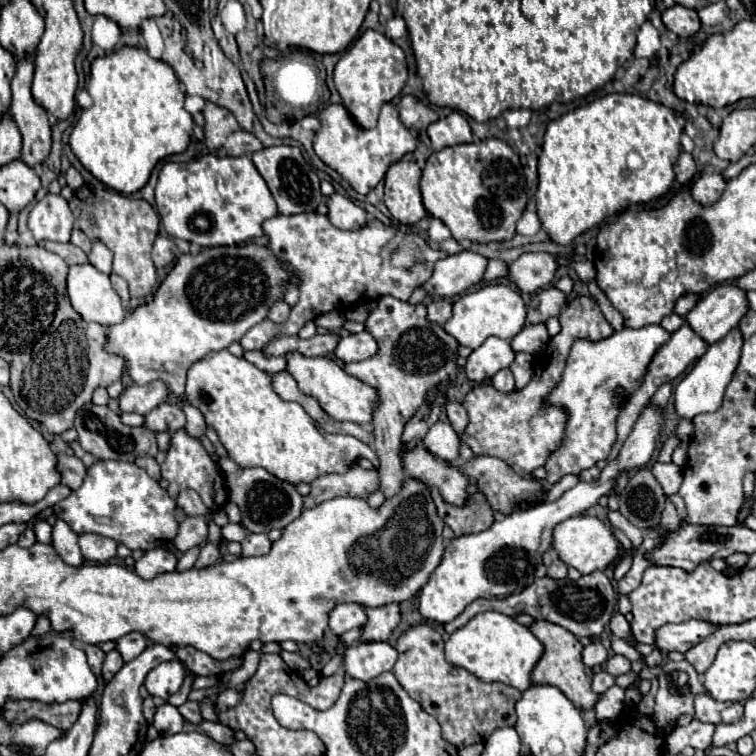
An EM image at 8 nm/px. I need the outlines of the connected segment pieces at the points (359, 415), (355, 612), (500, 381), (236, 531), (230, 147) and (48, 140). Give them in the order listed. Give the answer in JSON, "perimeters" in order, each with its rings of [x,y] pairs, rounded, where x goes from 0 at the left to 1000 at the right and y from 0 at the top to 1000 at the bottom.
{"perimeters":[[[[397,467],[378,470],[381,478],[381,493],[394,504],[397,515],[413,525],[418,525],[426,536],[426,541],[444,557],[466,557],[474,562],[489,562],[492,549],[500,541],[500,520],[495,512],[474,504],[471,499],[460,496],[444,478],[437,478],[431,472],[407,475]]],[[[452,798],[452,800],[444,800],[437,811],[437,835],[444,843],[450,843],[452,837],[468,829],[481,829],[481,827],[484,827],[484,811],[476,800]]],[[[664,488],[659,491],[653,499],[651,499],[651,509],[661,517],[661,520],[677,520],[683,512],[680,512],[680,499],[677,499],[677,491],[675,488]]],[[[302,692],[299,697],[294,697],[294,710],[299,716],[320,716],[325,710],[325,700],[320,694],[310,694],[310,692]]],[[[317,171],[299,184],[299,189],[288,200],[288,205],[317,208],[317,205],[328,205],[328,202],[336,202],[336,200],[344,200],[344,197],[349,197],[349,192],[333,176],[325,176],[325,173]]],[[[32,75],[24,78],[21,86],[21,99],[16,104],[16,142],[13,142],[13,152],[19,157],[19,163],[24,165],[26,176],[29,176],[29,213],[34,213],[34,218],[48,221],[56,218],[58,210],[66,205],[66,194],[69,194],[69,173],[66,173],[66,163],[63,163],[63,152],[61,147],[45,136],[42,128],[42,99],[45,99],[45,86],[40,81],[42,75]]]]}

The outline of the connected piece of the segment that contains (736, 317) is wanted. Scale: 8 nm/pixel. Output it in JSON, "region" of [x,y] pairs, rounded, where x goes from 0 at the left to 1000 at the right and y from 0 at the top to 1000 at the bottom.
{"region":[[[960,374],[929,390],[921,406],[907,417],[907,427],[934,456],[944,456],[976,430],[987,411],[987,388],[971,374]]]}

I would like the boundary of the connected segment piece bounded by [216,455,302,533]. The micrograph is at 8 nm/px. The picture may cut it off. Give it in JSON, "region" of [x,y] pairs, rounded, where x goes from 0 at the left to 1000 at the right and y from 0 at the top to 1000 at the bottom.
{"region":[[[288,604],[288,615],[296,623],[296,634],[302,642],[304,663],[312,665],[320,676],[320,694],[331,705],[357,705],[360,700],[376,700],[381,692],[397,684],[399,679],[399,655],[392,649],[386,639],[378,639],[362,628],[357,628],[347,618],[323,620],[315,618],[304,604]]]}

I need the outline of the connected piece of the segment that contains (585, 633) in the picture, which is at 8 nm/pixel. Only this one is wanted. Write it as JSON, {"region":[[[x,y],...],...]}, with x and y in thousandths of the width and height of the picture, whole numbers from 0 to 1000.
{"region":[[[786,755],[780,761],[770,761],[765,769],[757,766],[709,766],[704,774],[698,774],[693,782],[680,784],[669,792],[632,792],[627,798],[622,798],[601,821],[595,821],[593,827],[587,827],[590,837],[601,837],[603,832],[614,829],[627,813],[640,811],[640,808],[659,808],[667,813],[704,813],[706,819],[717,819],[717,821],[728,821],[735,824],[746,832],[751,832],[757,840],[762,843],[791,843],[796,837],[796,832],[804,827],[807,813],[815,803],[815,784],[810,779],[807,766],[796,758],[796,755]]]}

